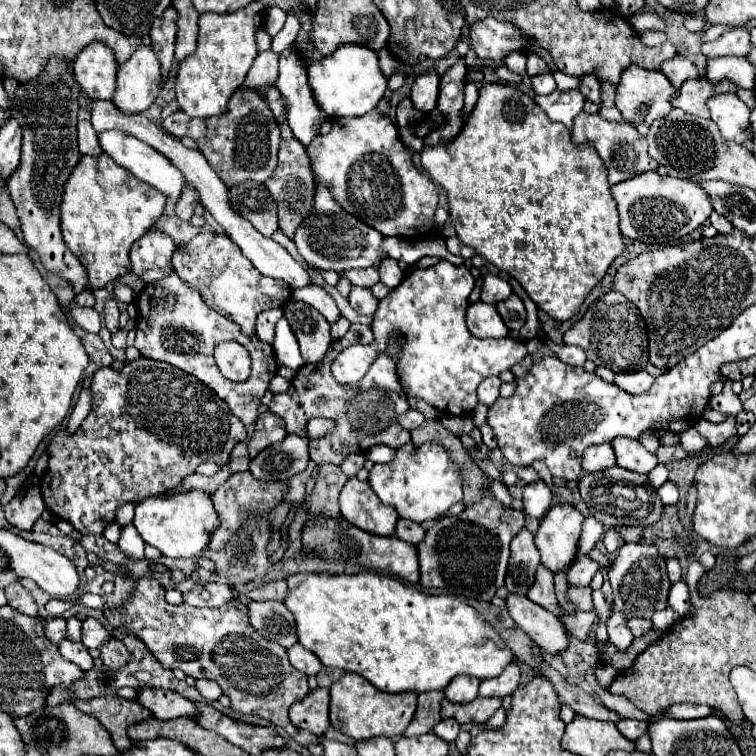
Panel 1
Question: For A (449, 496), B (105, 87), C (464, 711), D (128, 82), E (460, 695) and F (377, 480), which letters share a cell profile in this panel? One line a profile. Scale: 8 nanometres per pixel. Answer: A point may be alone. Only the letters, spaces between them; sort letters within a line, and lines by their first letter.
A F
B
C
D
E

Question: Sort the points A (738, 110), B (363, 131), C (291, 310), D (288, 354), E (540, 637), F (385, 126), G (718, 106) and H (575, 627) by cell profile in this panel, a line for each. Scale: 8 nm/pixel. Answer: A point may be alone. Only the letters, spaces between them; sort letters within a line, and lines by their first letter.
A G
B F
C
D
E
H

